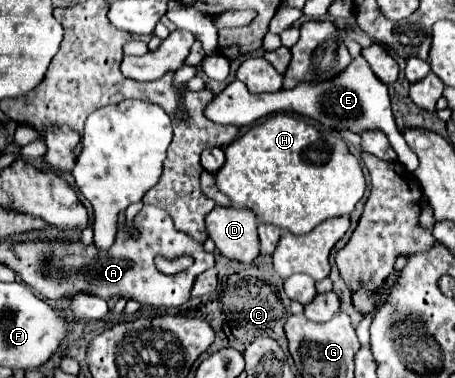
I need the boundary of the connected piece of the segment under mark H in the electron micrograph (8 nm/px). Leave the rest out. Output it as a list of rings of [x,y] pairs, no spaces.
[[[276,114],[266,122],[252,126],[246,134],[236,138],[230,146],[224,148],[208,148],[202,152],[202,166],[208,172],[216,172],[216,186],[236,204],[250,208],[260,222],[274,224],[278,228],[290,230],[292,234],[308,234],[320,222],[346,216],[354,210],[358,200],[366,192],[366,180],[360,168],[360,162],[350,154],[348,146],[340,138],[330,138],[330,144],[322,138],[320,130],[306,124],[304,120]]]

